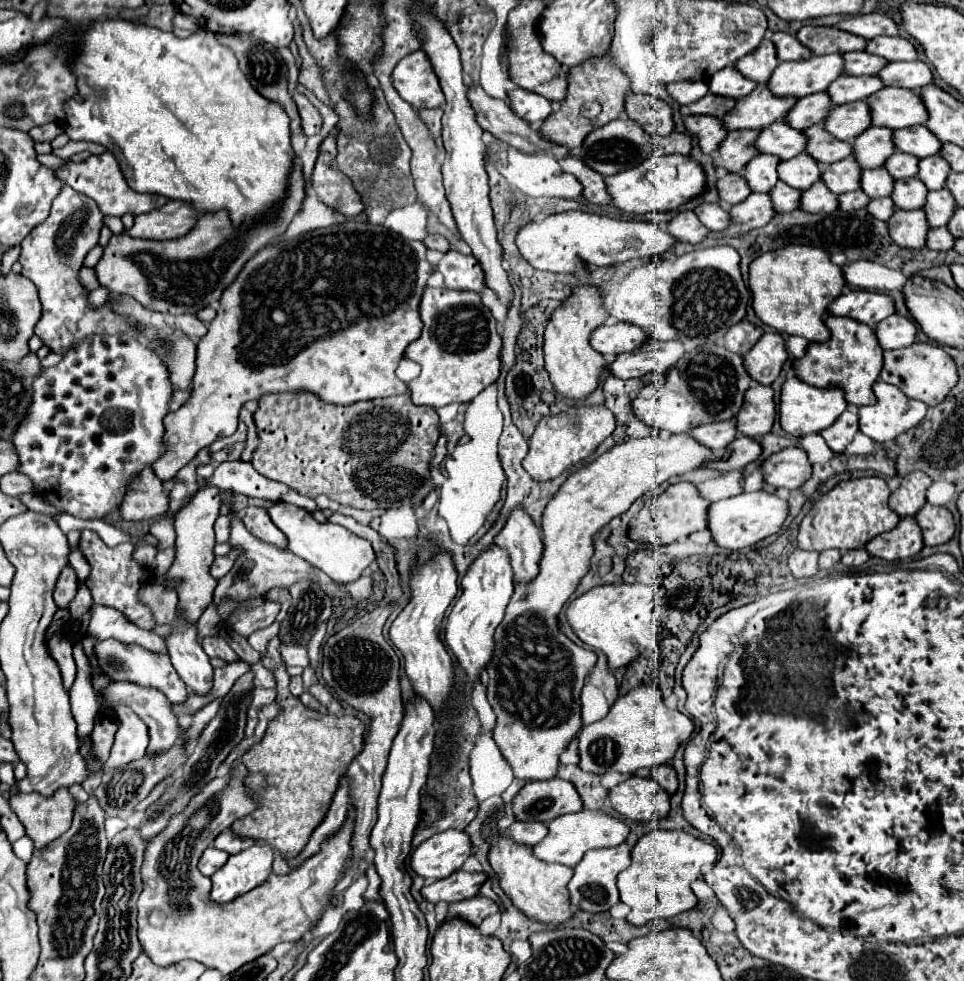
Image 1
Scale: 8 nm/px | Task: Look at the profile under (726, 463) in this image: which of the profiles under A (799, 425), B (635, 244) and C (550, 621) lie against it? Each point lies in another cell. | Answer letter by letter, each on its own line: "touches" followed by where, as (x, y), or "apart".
A: apart
B: apart
C: touches (715, 461)

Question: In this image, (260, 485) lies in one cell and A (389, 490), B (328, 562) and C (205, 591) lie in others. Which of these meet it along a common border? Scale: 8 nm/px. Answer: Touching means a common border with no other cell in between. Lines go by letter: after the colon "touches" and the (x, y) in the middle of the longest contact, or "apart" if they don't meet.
A: touches (279, 482)
B: touches (293, 504)
C: touches (209, 485)

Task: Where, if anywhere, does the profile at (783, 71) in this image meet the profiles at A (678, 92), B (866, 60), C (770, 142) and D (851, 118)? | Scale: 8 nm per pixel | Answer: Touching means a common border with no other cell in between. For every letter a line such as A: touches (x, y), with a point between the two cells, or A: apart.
A: apart
B: touches (843, 62)
C: apart
D: apart

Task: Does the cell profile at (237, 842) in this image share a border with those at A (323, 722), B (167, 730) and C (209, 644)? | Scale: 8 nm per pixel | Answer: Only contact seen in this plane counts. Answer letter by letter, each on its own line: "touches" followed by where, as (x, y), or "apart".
A: touches (242, 836)
B: apart
C: apart

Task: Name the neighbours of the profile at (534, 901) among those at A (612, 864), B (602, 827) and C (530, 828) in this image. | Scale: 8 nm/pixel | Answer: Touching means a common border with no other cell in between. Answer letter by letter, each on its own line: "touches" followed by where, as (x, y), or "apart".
A: touches (567, 890)
B: touches (549, 862)
C: touches (516, 840)

